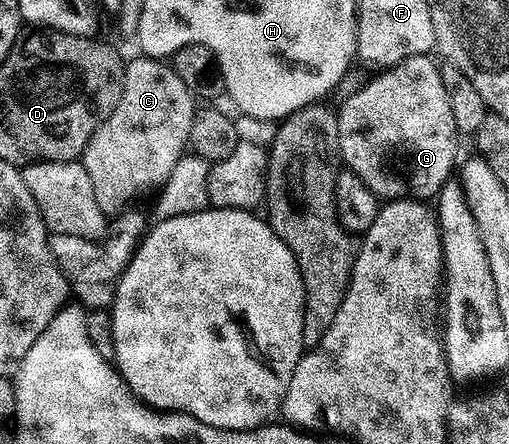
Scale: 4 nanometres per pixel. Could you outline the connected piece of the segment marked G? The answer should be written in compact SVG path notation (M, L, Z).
M419 54L402 60L397 66L381 69L377 78L365 81L359 90L347 95L338 109L339 157L344 157L343 165L359 176L366 188L376 193L377 199L432 200L437 197L445 182L453 177L457 165L458 131L454 124L454 112L450 112L446 84L442 84L440 66L430 59L428 54Z

